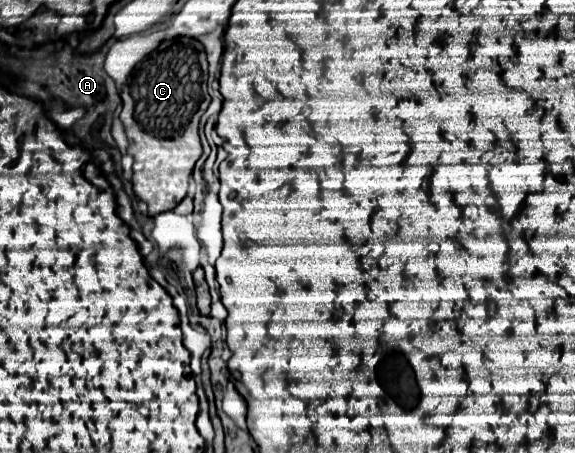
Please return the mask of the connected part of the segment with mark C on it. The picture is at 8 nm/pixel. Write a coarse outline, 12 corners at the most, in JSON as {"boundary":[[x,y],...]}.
{"boundary":[[201,42],[145,58],[121,92],[133,192],[173,210],[201,158]]}

